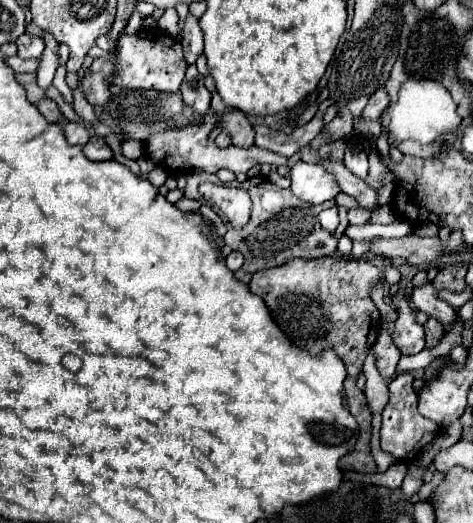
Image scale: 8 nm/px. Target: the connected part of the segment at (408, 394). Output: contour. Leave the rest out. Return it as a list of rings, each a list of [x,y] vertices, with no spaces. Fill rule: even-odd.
[[[398,374],[390,382],[390,402],[386,404],[386,408],[382,412],[382,430],[380,430],[382,450],[388,452],[390,456],[394,456],[394,460],[400,460],[400,462],[414,460],[440,434],[440,426],[436,422],[420,416],[418,394],[414,392],[412,382],[414,382],[414,376]]]

